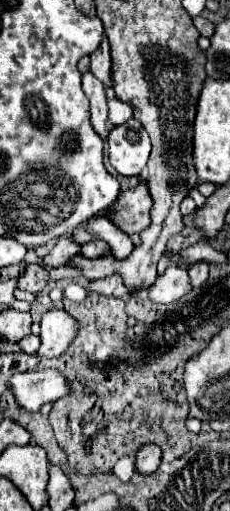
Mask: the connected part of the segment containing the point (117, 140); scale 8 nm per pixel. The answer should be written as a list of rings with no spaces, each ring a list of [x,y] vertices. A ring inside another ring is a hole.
[[[135,118],[115,126],[109,134],[109,162],[123,176],[141,176],[151,152],[151,140]]]

